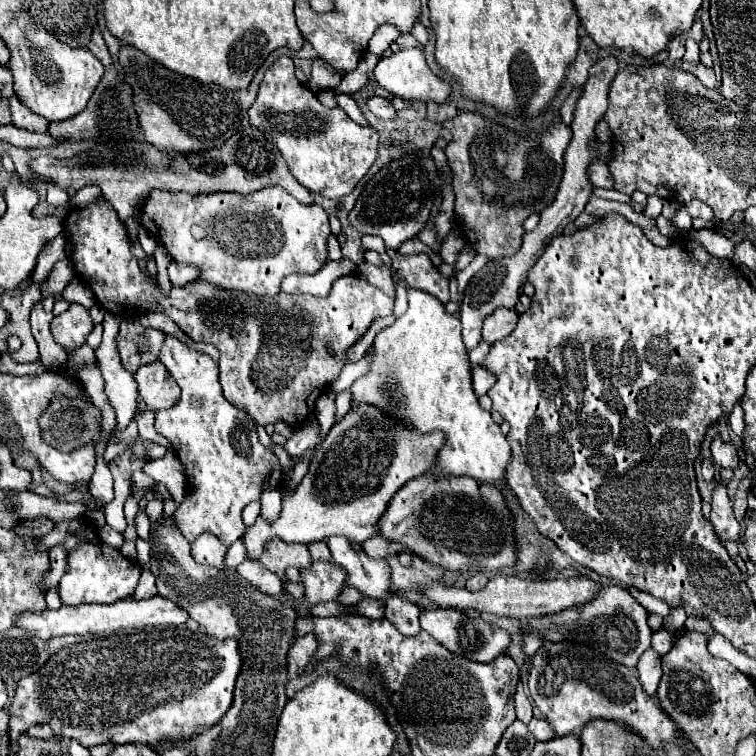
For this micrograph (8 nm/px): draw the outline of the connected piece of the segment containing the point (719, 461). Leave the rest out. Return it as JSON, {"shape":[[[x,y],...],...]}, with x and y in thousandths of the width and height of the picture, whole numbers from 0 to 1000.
{"shape":[[[951,577],[943,582],[940,587],[940,601],[948,616],[954,619],[964,619],[964,622],[975,622],[978,616],[978,603],[975,603],[975,593],[972,587],[959,587]]]}

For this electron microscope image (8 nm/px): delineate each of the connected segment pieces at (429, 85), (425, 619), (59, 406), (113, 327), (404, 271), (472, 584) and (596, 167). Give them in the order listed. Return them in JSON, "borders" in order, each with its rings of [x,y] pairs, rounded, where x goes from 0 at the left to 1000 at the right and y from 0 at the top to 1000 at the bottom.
{"borders":[[[[538,63],[538,66],[528,66],[528,69],[517,71],[515,77],[504,77],[501,85],[496,87],[496,103],[515,124],[533,130],[536,135],[557,132],[557,135],[586,138],[597,122],[594,111],[589,111],[586,106],[581,106],[578,101],[570,98],[557,63]]],[[[560,807],[557,831],[599,865],[607,865],[626,876],[649,876],[673,854],[673,839],[668,833],[644,825],[639,817],[620,817],[607,807]]],[[[83,521],[73,524],[73,529],[67,529],[67,534],[62,537],[62,542],[54,548],[52,553],[52,563],[57,563],[57,582],[60,587],[81,595],[81,598],[94,598],[94,595],[104,595],[112,587],[126,587],[134,585],[134,542],[118,529],[102,524],[102,526],[86,526]]],[[[142,413],[136,434],[136,452],[126,463],[126,471],[139,503],[139,524],[155,548],[155,563],[165,566],[184,540],[181,505],[173,492],[163,489],[157,468],[152,463],[152,442],[157,439],[157,423]]],[[[512,331],[520,349],[517,357],[536,370],[536,376],[546,384],[557,384],[578,394],[583,402],[594,399],[594,370],[581,362],[565,336],[530,339],[522,331]]],[[[631,757],[626,765],[620,765],[618,770],[615,770],[615,778],[618,780],[623,780],[623,783],[631,783],[631,780],[636,780],[642,772],[644,772],[644,762],[639,759],[639,757]]],[[[787,214],[784,220],[779,220],[779,238],[790,249],[803,249],[803,251],[813,249],[811,233],[808,233],[808,228],[806,228],[806,222],[803,222],[800,214]]]]}

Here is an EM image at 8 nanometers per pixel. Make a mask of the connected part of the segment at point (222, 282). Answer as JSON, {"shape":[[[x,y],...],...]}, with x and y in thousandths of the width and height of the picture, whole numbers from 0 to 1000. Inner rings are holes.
{"shape":[[[369,246],[348,249],[327,259],[316,257],[316,262],[311,262],[311,254],[250,257],[200,251],[187,275],[187,296],[202,315],[213,310],[213,323],[226,328],[226,341],[237,349],[258,352],[266,370],[295,384],[316,384],[356,394],[369,389],[369,378],[382,362],[417,362],[430,349],[430,317],[438,310],[435,288],[425,272],[403,272]]]}

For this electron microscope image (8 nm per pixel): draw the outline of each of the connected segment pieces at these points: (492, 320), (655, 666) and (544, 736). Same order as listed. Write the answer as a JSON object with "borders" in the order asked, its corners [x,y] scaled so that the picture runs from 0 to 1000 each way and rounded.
{"borders":[[[[657,407],[652,415],[647,415],[639,423],[639,437],[636,437],[636,447],[644,455],[652,455],[663,447],[668,447],[671,442],[676,442],[676,437],[681,434],[684,426],[684,413],[681,410],[671,410],[671,407]]],[[[861,857],[856,860],[843,878],[843,889],[845,889],[845,899],[851,905],[851,913],[858,921],[866,921],[869,915],[869,905],[872,905],[872,865]]],[[[705,950],[700,955],[700,966],[702,966],[702,971],[708,974],[710,981],[724,981],[734,974],[734,971],[729,971],[729,960],[724,960],[721,952],[710,952],[710,950]]]]}

